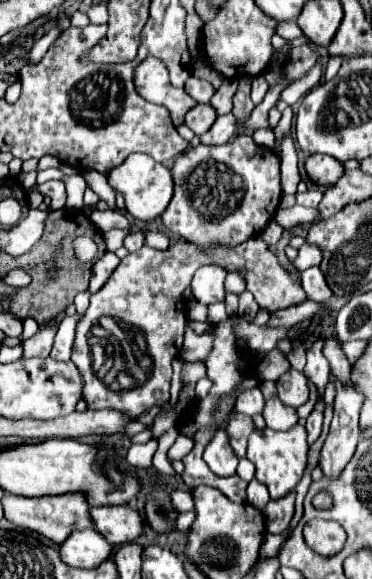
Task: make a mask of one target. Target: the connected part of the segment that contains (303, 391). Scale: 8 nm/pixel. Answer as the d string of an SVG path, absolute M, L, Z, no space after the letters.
M289 370L285 376L281 376L281 380L277 382L277 390L281 402L291 408L299 408L309 400L307 378L303 376L303 372L297 370Z

